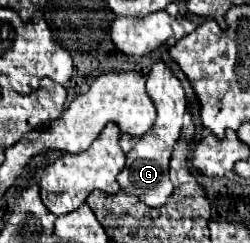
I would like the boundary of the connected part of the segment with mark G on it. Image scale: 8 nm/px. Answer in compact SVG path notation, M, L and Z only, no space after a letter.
M155 61L147 75L147 91L153 95L153 103L157 103L157 123L135 143L135 147L127 153L127 161L123 171L117 175L121 189L137 195L149 207L161 207L173 193L173 185L169 181L169 159L173 147L183 129L183 117L187 113L187 97L181 81L175 77L171 67L165 61Z

